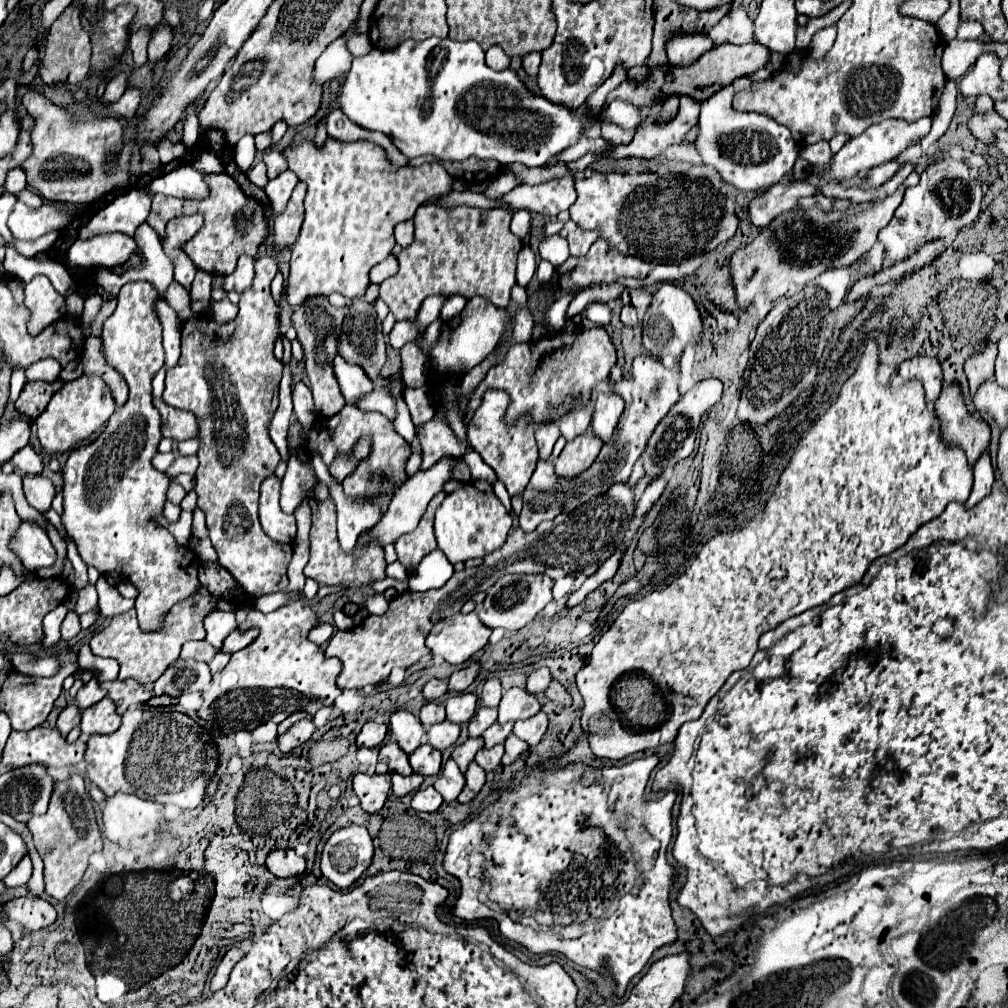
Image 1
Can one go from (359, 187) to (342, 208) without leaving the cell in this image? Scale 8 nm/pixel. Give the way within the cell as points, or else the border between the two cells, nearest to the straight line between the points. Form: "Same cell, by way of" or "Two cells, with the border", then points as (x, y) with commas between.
Same cell, by way of (353, 196)

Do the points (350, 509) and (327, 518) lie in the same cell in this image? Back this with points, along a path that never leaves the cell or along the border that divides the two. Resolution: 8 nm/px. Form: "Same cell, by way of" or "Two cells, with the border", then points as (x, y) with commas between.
Two cells, with the border (321, 484), (326, 485), (337, 507), (337, 532), (339, 544), (343, 552), (350, 554), (356, 550)

